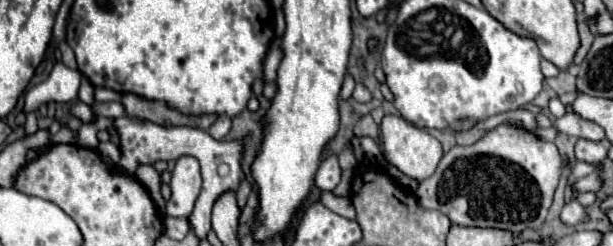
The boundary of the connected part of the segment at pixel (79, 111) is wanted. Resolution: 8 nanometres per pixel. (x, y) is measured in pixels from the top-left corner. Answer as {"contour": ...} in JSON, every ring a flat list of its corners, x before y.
{"contour":[[75,103,73,107,71,107,71,113,75,115,75,117,79,117,83,123,91,123,91,119,93,119,93,113,91,113,91,107,89,105,85,105,85,103]]}

